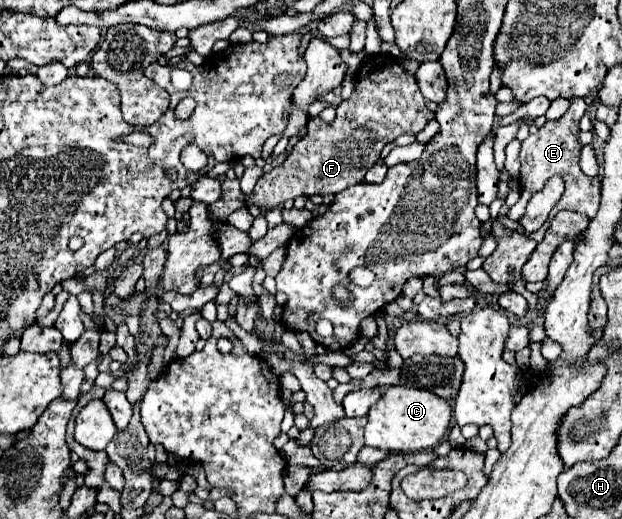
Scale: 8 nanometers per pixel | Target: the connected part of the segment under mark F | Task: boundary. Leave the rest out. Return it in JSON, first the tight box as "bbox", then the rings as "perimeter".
{"bbox":[245,54,435,210],"perimeter":[[[385,54],[371,56],[359,66],[357,78],[355,78],[355,90],[353,90],[351,98],[343,100],[337,106],[335,120],[329,122],[329,124],[321,124],[321,120],[309,120],[307,138],[301,138],[291,148],[287,160],[281,166],[273,168],[271,172],[265,172],[257,180],[255,192],[245,198],[247,206],[257,204],[259,208],[267,210],[267,208],[277,208],[285,200],[293,200],[293,198],[297,198],[301,194],[305,194],[305,196],[331,194],[331,192],[337,194],[337,192],[345,190],[347,186],[359,184],[359,182],[363,182],[367,170],[377,162],[377,158],[379,158],[385,144],[393,142],[401,134],[413,134],[415,136],[433,118],[435,118],[435,114],[431,114],[425,108],[425,98],[423,98],[423,94],[419,94],[419,86],[415,82],[415,76],[407,74],[403,70],[403,66],[393,56],[385,56]]]}

